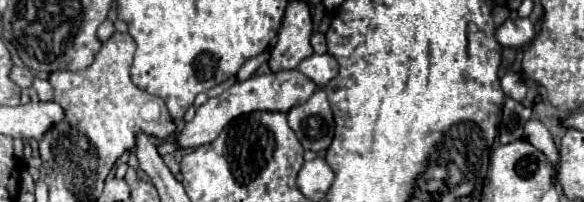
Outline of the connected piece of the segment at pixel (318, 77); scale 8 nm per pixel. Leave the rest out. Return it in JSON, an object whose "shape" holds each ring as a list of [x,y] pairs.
{"shape":[[[324,53],[324,55],[310,55],[308,59],[304,59],[298,67],[306,77],[310,77],[318,87],[324,87],[330,79],[334,79],[338,75],[338,61]]]}

